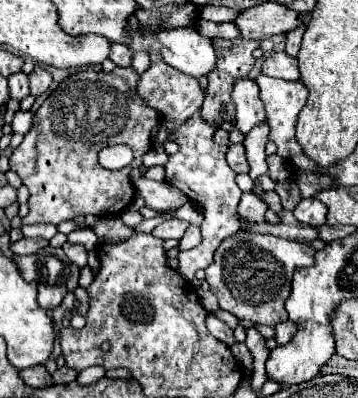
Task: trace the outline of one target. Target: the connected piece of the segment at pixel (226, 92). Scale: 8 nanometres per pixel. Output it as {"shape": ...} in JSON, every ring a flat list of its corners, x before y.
{"shape":[[215,69,213,75,209,75,209,87,205,91,205,101,201,109,203,119,215,123,217,127,221,127,225,121,235,119,235,107,231,103,233,85,235,79,225,71]]}

